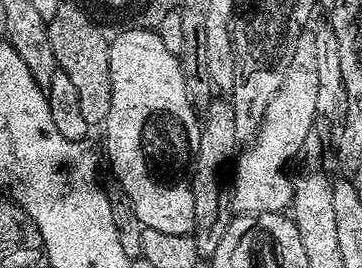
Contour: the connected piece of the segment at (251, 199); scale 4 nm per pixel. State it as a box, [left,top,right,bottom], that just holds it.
[232,30,319,214]

